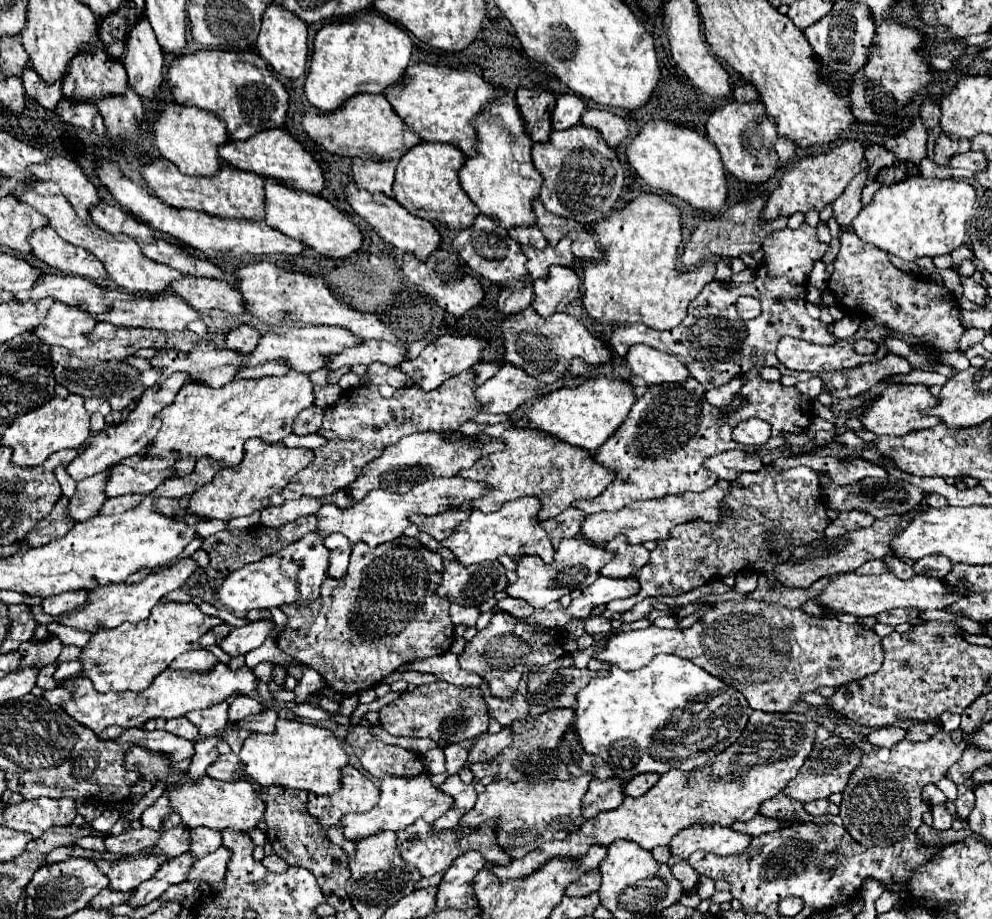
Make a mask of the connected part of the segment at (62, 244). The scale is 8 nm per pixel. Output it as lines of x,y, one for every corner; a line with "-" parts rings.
51,226
35,230
29,244
39,260
61,270
63,274
75,274
89,280
99,280
105,276
105,266
99,262
99,258
91,256
91,252
79,246
71,246

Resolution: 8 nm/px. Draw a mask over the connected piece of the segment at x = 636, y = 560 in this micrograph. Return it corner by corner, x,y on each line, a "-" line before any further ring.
623,536
607,542
605,548
613,550
615,558
601,568
601,576
627,578
627,576
633,576
641,566
645,566
645,562
649,562
649,550
643,544
637,544
637,546
629,544
627,538

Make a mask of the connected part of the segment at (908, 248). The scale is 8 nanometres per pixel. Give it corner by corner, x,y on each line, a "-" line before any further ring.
909,178
891,186
881,186
873,200
861,208
853,220
855,234
877,248
915,260
919,256
949,254
965,240
965,222
975,204
975,188
955,178

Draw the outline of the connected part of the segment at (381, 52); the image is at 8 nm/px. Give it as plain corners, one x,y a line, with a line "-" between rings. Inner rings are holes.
377,14
343,16
325,24
313,42
313,56
305,80
305,96
321,112
337,110
347,98
369,92
383,94
387,86
397,84
409,64
413,42
407,32

